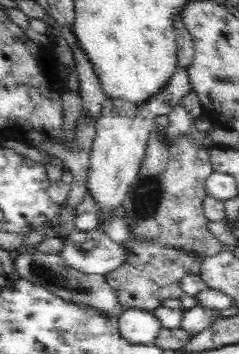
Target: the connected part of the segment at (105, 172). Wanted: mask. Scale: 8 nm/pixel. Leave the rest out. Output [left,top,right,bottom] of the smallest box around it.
[87,68,191,217]

